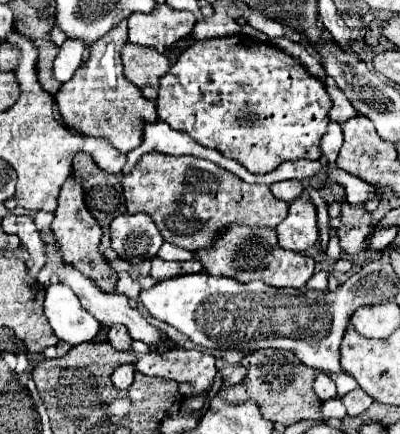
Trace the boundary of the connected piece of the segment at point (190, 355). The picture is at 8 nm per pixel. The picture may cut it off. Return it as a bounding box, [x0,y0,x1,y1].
[137,347,215,395]

